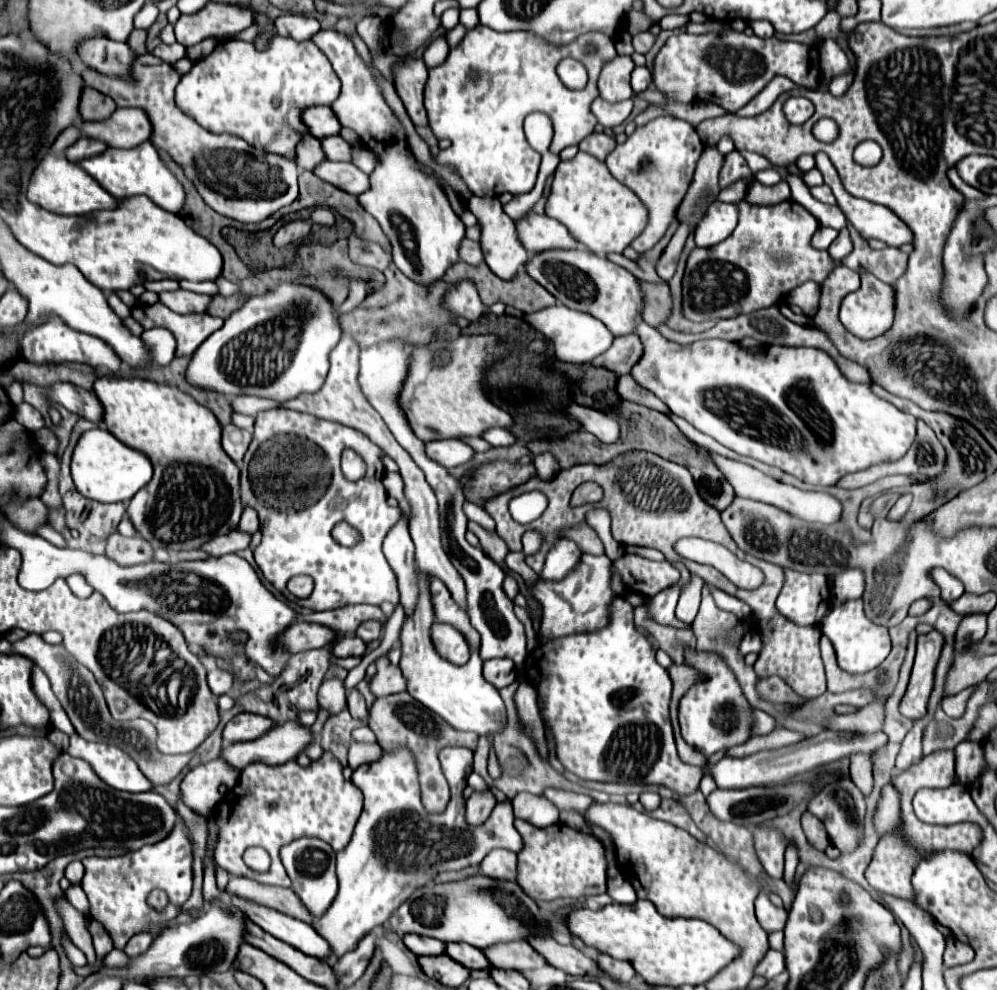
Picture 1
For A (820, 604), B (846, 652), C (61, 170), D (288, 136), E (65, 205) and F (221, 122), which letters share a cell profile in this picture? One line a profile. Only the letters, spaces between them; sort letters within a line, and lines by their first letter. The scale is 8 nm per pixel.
A
B
C E
D F

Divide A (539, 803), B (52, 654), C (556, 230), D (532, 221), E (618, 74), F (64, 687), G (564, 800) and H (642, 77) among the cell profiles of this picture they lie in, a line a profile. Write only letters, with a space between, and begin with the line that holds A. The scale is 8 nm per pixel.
A
B F
C D
E
G
H

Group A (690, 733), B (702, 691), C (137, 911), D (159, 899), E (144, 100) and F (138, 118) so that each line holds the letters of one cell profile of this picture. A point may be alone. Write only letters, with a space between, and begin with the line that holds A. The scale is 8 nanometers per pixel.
A B
C
D
E
F

